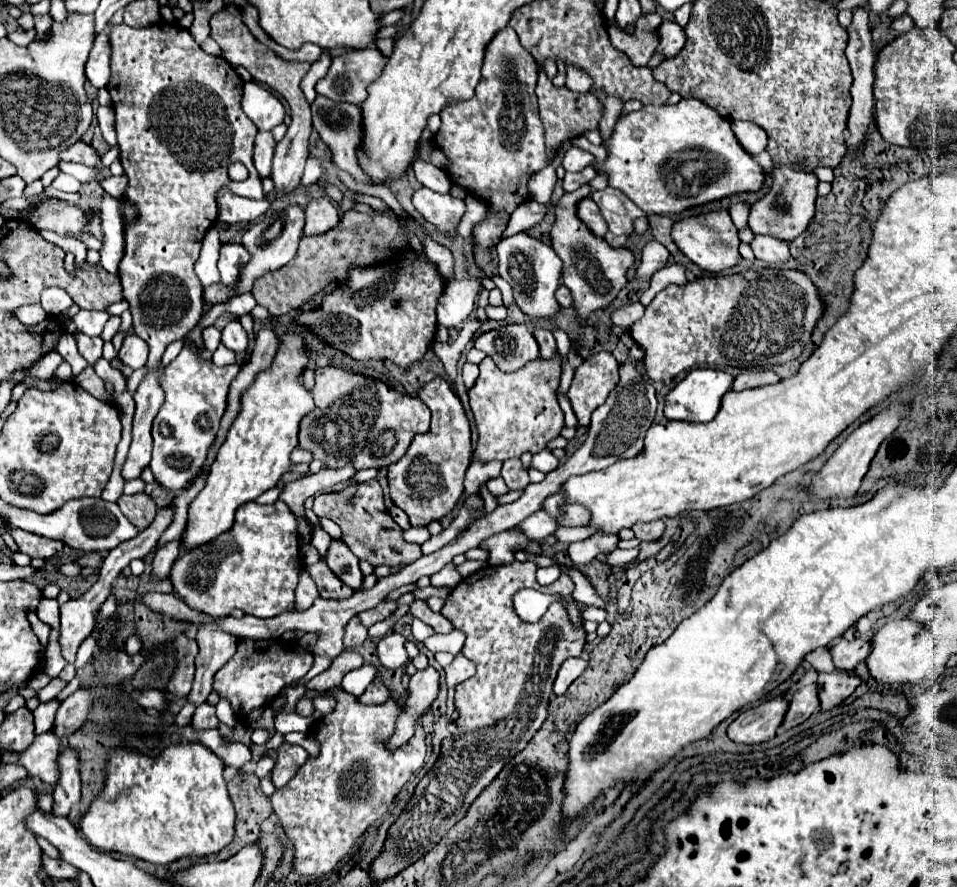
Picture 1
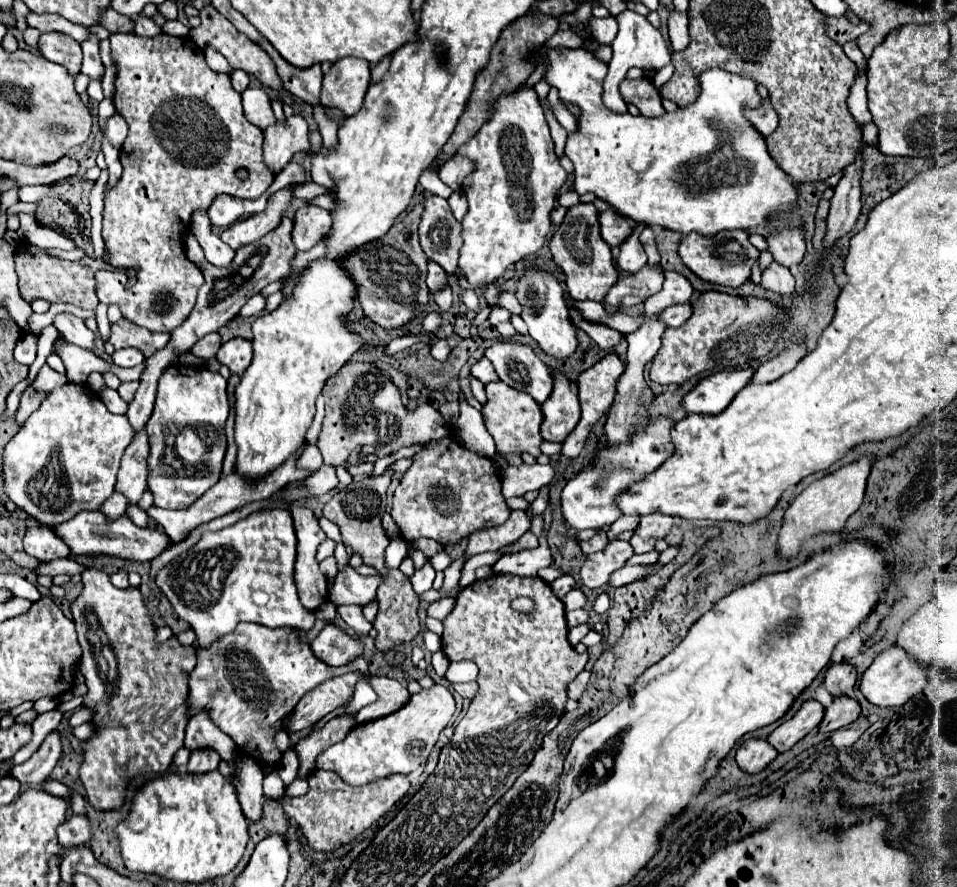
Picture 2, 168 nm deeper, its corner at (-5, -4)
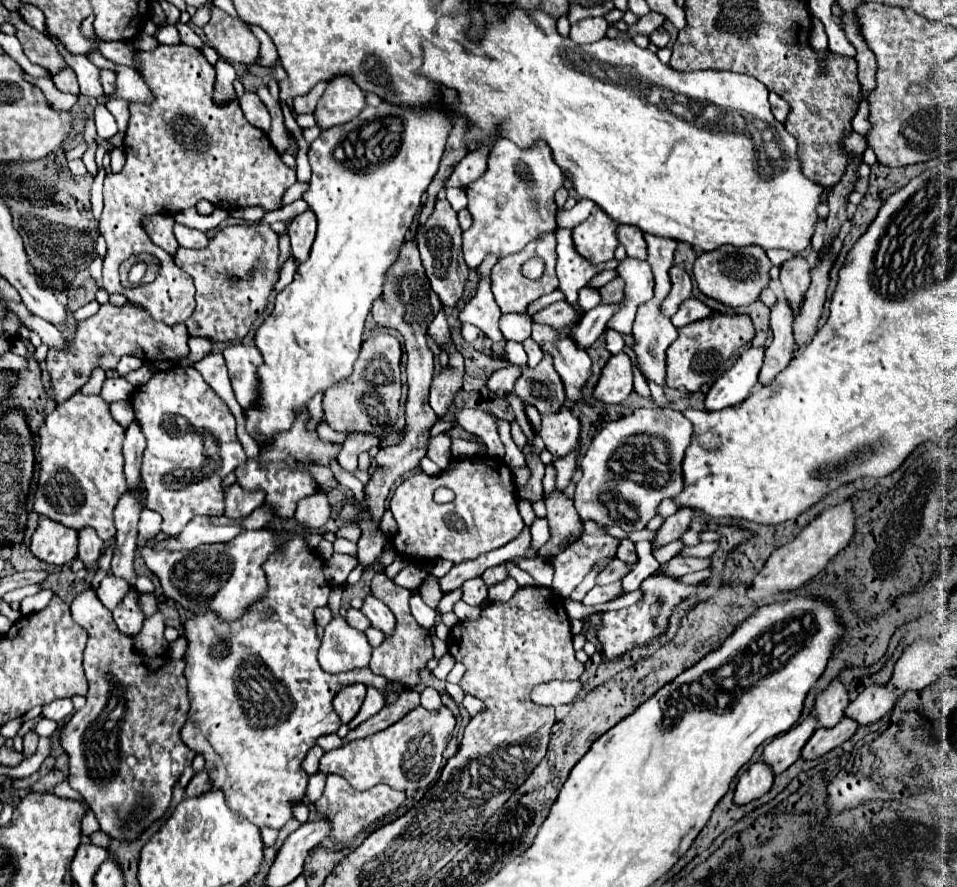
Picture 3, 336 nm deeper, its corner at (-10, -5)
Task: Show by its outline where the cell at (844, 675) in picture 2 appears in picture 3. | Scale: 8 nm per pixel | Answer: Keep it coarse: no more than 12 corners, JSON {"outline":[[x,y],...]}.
{"outline":[[829,684],[815,700],[819,726],[831,728],[845,716],[849,690]]}

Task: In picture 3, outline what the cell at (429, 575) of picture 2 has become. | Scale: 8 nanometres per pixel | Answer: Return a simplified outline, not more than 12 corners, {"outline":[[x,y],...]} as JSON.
{"outline":[[411,594],[409,606],[415,620],[431,628],[435,610],[429,608],[421,594]]}

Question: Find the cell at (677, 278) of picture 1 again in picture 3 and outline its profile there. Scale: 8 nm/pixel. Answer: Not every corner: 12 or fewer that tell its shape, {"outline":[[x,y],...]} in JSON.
{"outline":[[673,266],[671,292],[661,304],[661,314],[671,318],[685,298],[691,298],[691,278]]}

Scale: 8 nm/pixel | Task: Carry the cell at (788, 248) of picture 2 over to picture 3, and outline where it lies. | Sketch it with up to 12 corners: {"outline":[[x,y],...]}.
{"outline":[[793,256],[781,266],[781,284],[793,312],[809,288],[809,262]]}

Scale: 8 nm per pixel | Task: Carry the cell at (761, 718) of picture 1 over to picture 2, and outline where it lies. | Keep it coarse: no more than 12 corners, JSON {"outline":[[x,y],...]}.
{"outline":[[746,739],[736,753],[738,767],[756,775],[778,753],[766,739]]}

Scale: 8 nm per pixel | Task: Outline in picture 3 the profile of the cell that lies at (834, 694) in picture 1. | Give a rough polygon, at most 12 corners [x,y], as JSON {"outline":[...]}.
{"outline":[[853,718],[833,728],[817,728],[803,746],[805,760],[823,756],[857,730]]}

